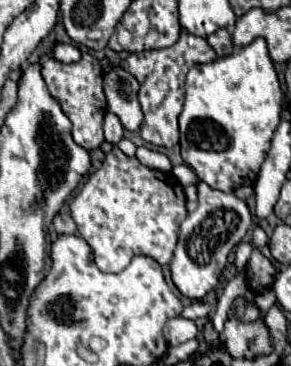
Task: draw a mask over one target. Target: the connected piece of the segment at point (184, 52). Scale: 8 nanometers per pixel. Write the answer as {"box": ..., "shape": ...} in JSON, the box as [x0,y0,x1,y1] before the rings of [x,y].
{"box":[121,30,217,148],"shape":[[[181,30],[181,38],[171,48],[129,54],[125,60],[121,60],[121,66],[125,70],[129,70],[141,84],[139,102],[141,102],[145,120],[141,124],[139,136],[145,142],[149,142],[153,146],[163,146],[163,148],[171,148],[179,142],[177,118],[179,118],[179,112],[183,106],[187,70],[195,64],[201,64],[201,62],[213,62],[215,58],[217,56],[205,38],[199,38],[187,30]]]}

